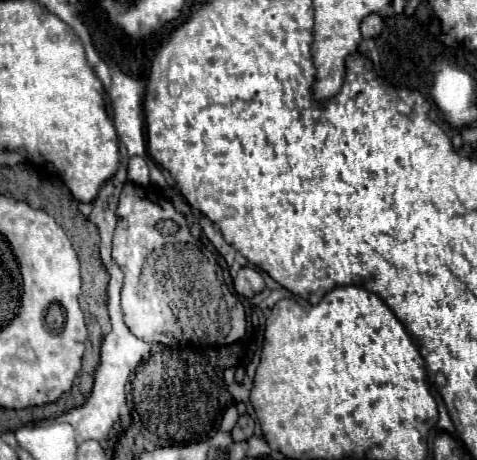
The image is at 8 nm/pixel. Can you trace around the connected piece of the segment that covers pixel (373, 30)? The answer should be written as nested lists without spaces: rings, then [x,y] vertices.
[[[369,14],[369,16],[363,20],[363,24],[361,24],[361,34],[363,34],[363,38],[375,38],[375,36],[381,34],[381,28],[383,28],[381,16]]]

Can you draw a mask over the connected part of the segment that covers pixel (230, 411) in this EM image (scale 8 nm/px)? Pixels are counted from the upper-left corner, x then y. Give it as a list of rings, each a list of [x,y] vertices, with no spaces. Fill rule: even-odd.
[[[235,406],[227,408],[227,410],[225,410],[225,414],[223,414],[223,420],[221,420],[221,430],[231,432],[231,428],[233,428],[233,426],[235,426],[235,422],[237,422],[237,418],[239,418],[239,414],[237,414]]]

